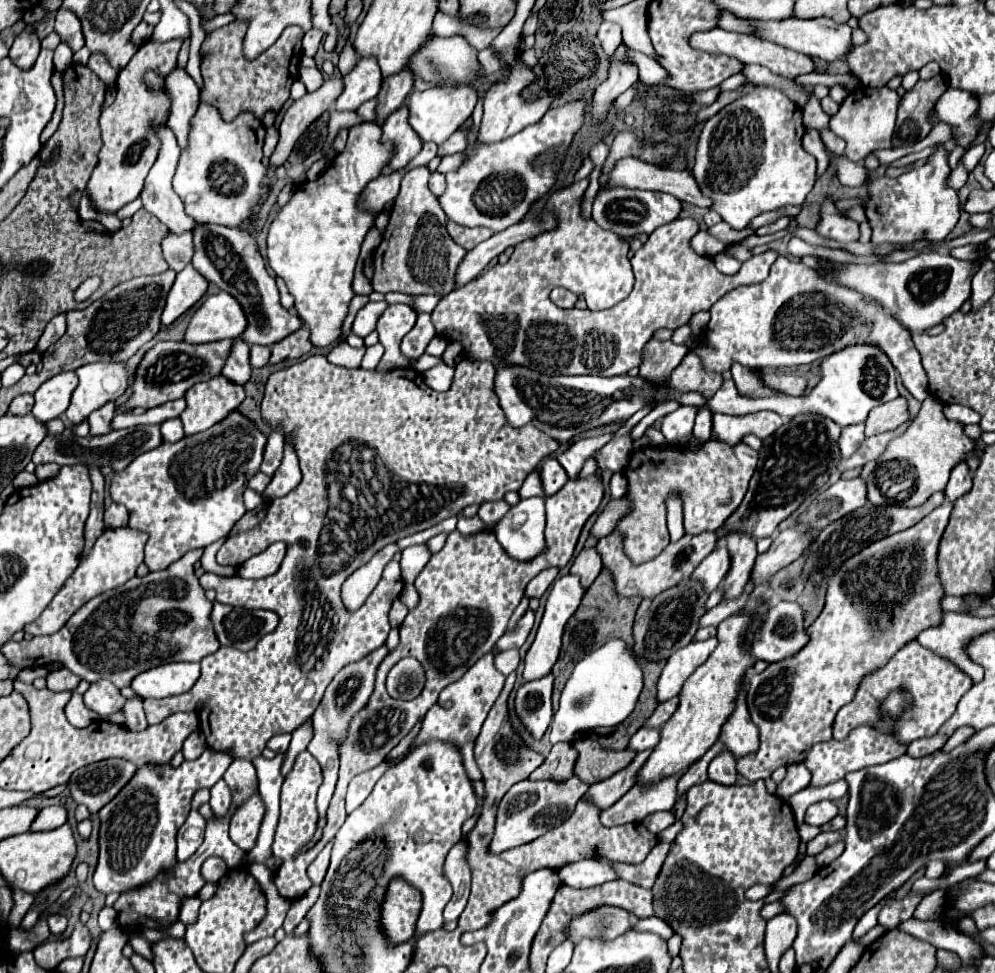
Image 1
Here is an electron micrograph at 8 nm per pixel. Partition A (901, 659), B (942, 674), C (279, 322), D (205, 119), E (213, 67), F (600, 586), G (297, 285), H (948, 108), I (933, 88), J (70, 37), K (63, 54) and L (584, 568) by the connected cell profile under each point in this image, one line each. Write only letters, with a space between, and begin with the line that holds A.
A B
C
D
E
F
G
H
I
J
K
L

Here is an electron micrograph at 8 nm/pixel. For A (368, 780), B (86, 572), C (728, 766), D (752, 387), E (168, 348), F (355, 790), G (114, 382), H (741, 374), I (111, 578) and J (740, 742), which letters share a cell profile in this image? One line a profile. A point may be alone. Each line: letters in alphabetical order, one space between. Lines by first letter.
A F
B I
C
D H
E
G
J

